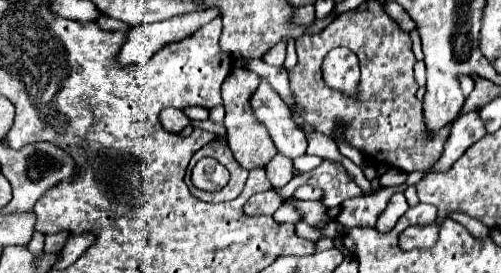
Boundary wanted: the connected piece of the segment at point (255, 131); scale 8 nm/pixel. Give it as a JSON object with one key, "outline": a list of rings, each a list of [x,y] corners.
{"outline":[[[232,71],[228,75],[228,79],[222,85],[222,99],[224,99],[224,107],[226,107],[226,117],[224,117],[224,127],[228,133],[228,143],[234,151],[236,161],[244,167],[244,169],[254,169],[254,167],[266,167],[268,161],[276,155],[276,147],[266,131],[266,127],[252,115],[250,103],[248,103],[248,95],[258,87],[260,77],[256,73],[248,73],[248,71]]]}

